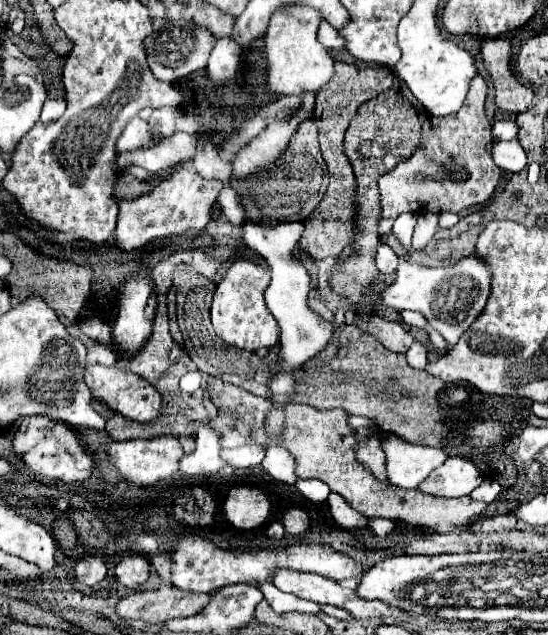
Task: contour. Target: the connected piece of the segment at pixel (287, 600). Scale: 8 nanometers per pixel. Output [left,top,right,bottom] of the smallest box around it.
[257,581,321,615]

